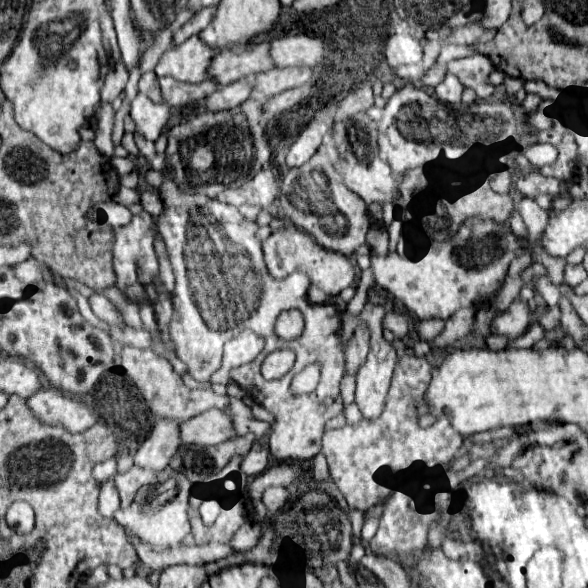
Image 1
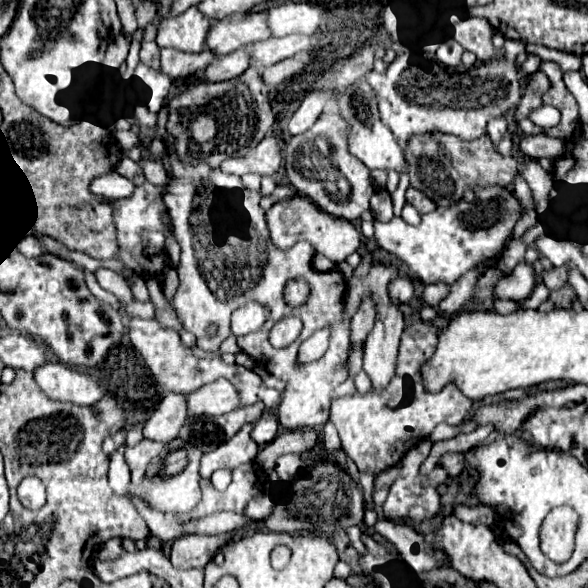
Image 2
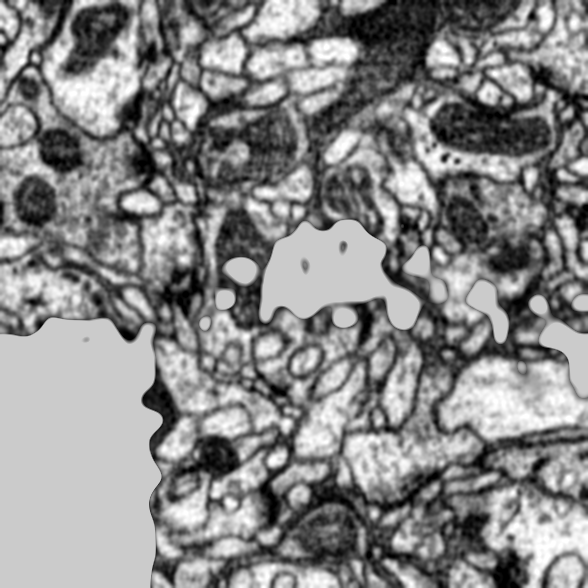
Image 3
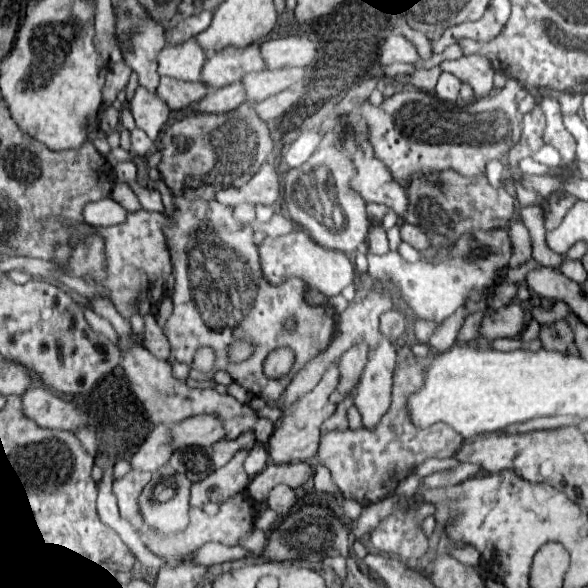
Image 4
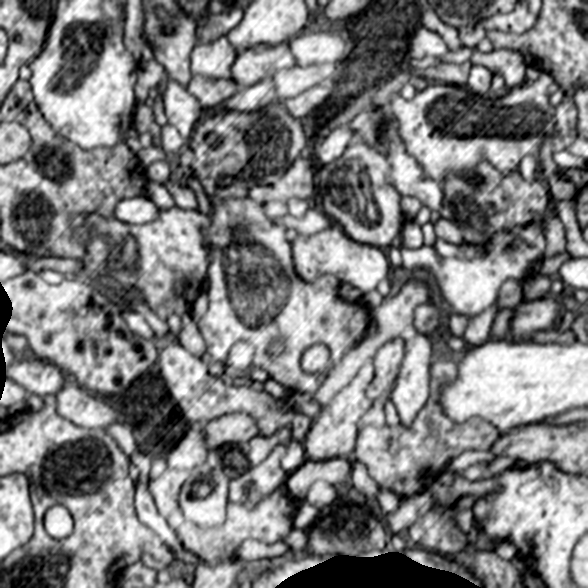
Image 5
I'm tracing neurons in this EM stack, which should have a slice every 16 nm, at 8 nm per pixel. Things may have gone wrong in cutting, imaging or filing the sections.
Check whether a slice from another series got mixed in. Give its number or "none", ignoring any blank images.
none

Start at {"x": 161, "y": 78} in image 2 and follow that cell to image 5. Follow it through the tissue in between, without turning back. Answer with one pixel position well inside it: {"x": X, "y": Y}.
{"x": 183, "y": 111}

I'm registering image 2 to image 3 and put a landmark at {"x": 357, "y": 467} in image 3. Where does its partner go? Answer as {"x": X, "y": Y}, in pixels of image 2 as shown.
{"x": 345, "y": 434}

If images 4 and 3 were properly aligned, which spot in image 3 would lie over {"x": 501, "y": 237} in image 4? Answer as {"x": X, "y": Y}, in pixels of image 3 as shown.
{"x": 534, "y": 246}

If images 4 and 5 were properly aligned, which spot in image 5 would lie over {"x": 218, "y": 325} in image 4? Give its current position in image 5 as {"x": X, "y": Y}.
{"x": 253, "y": 322}

